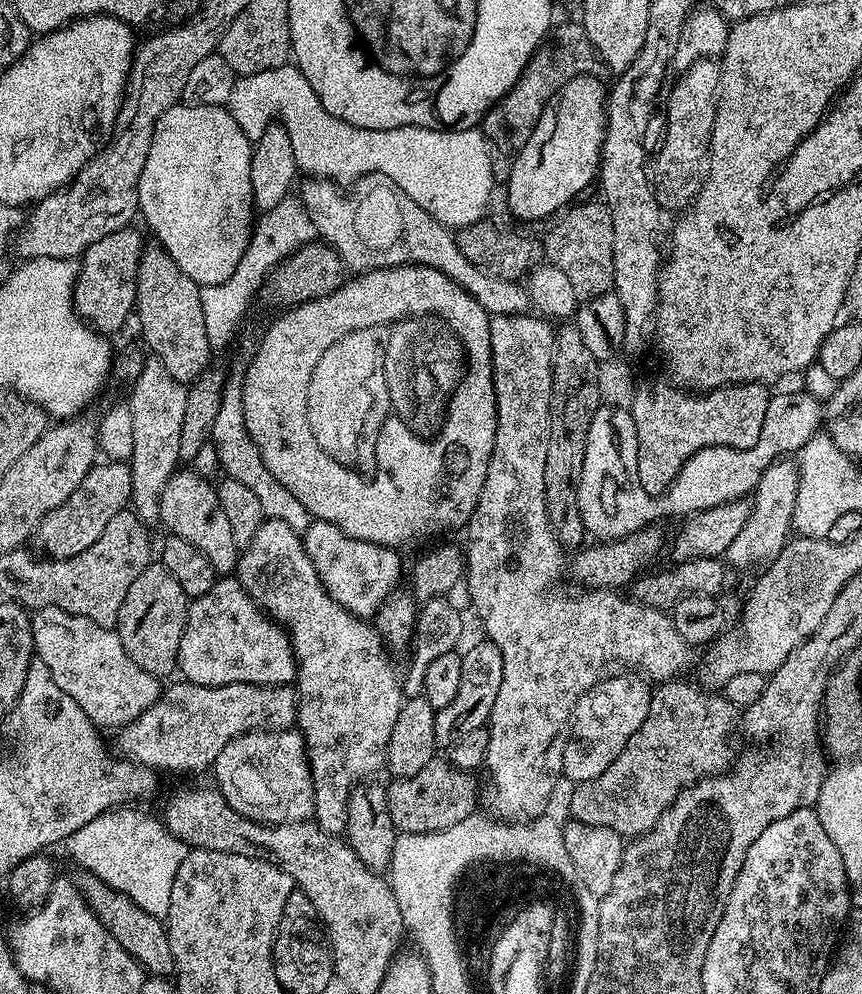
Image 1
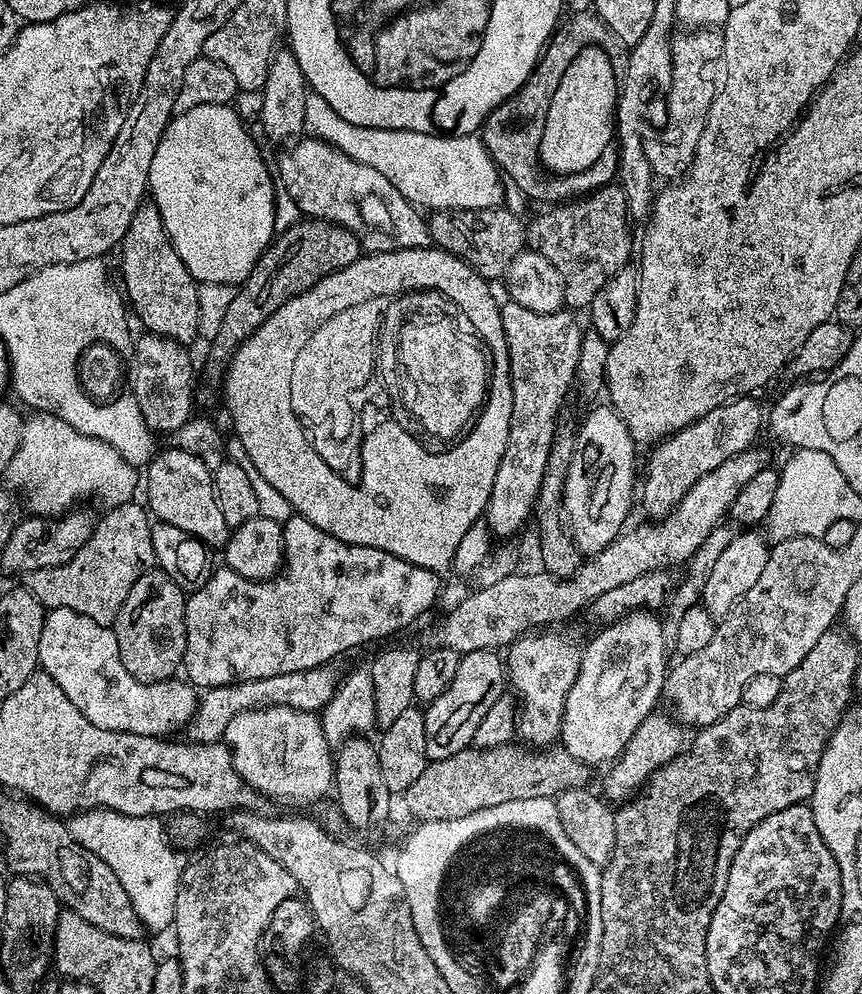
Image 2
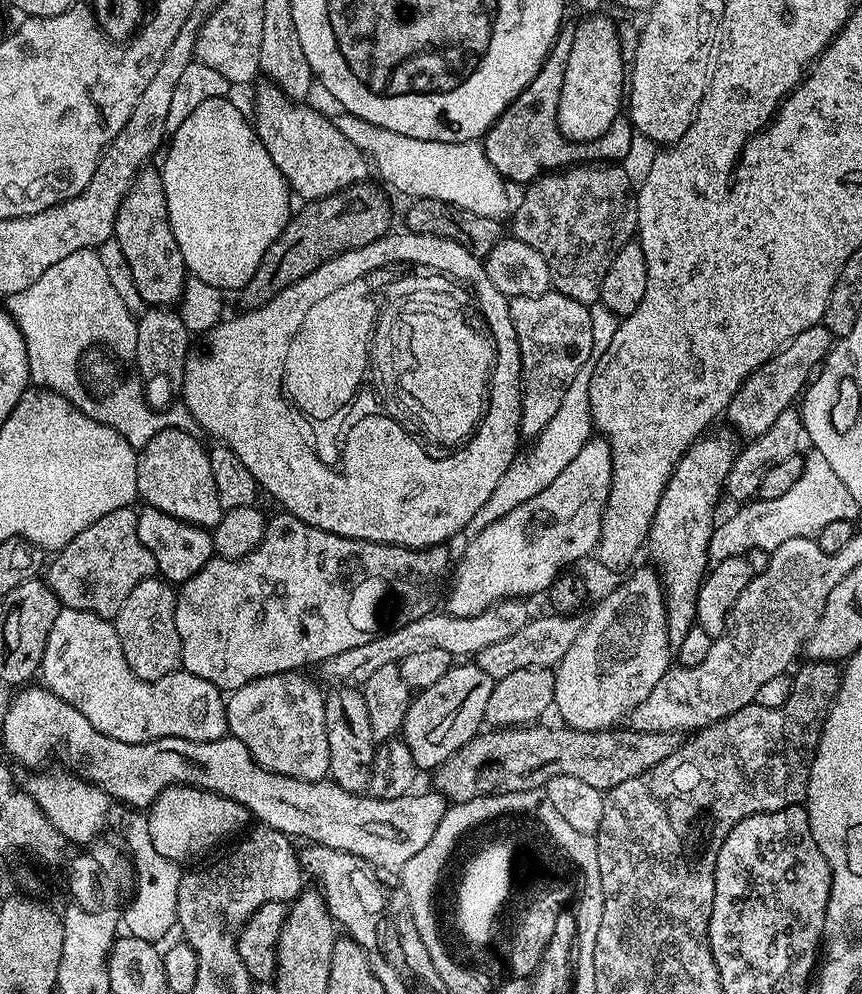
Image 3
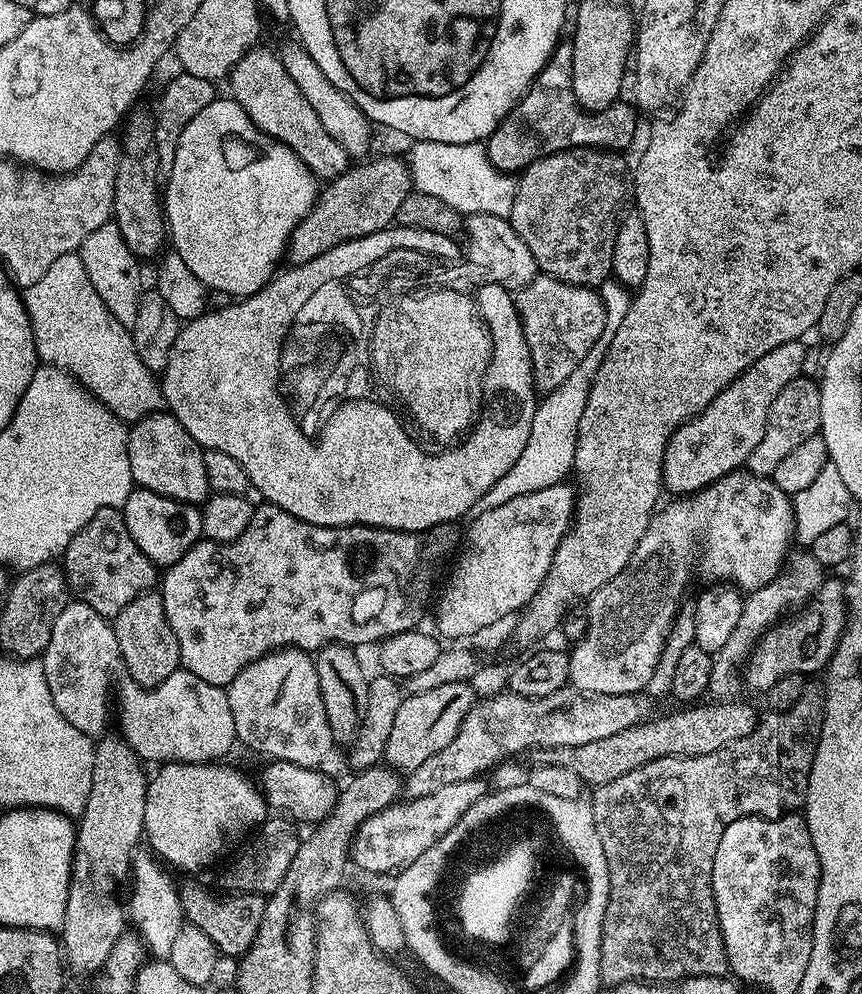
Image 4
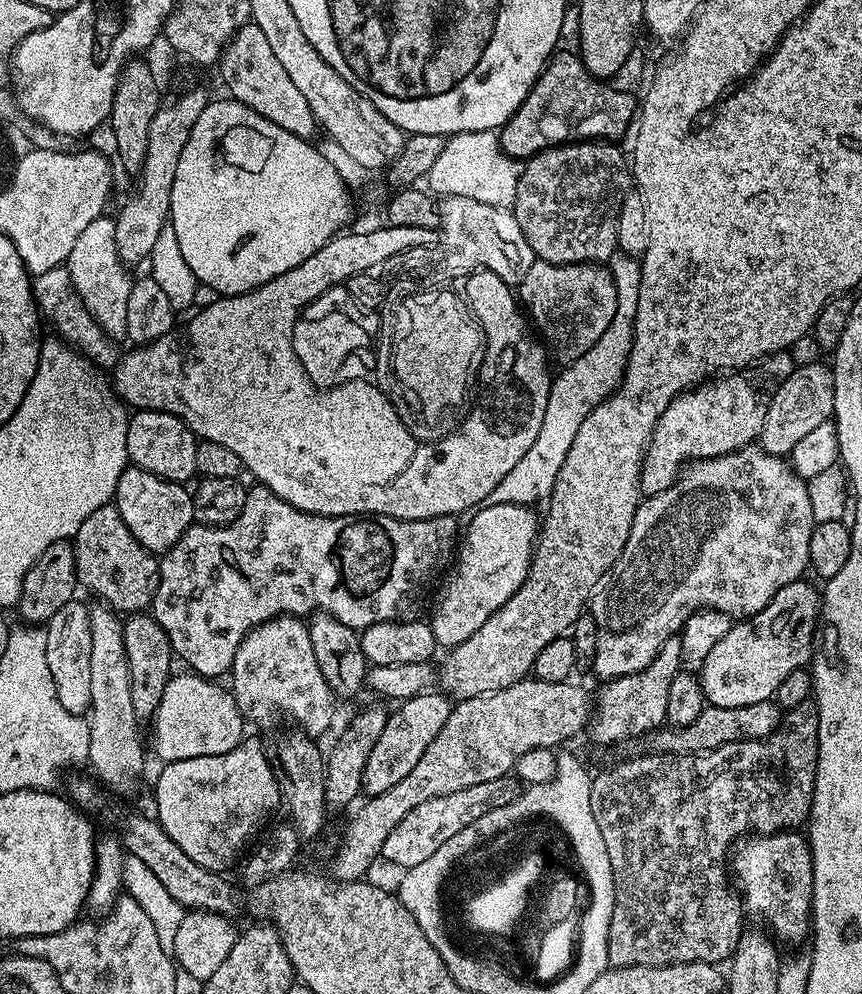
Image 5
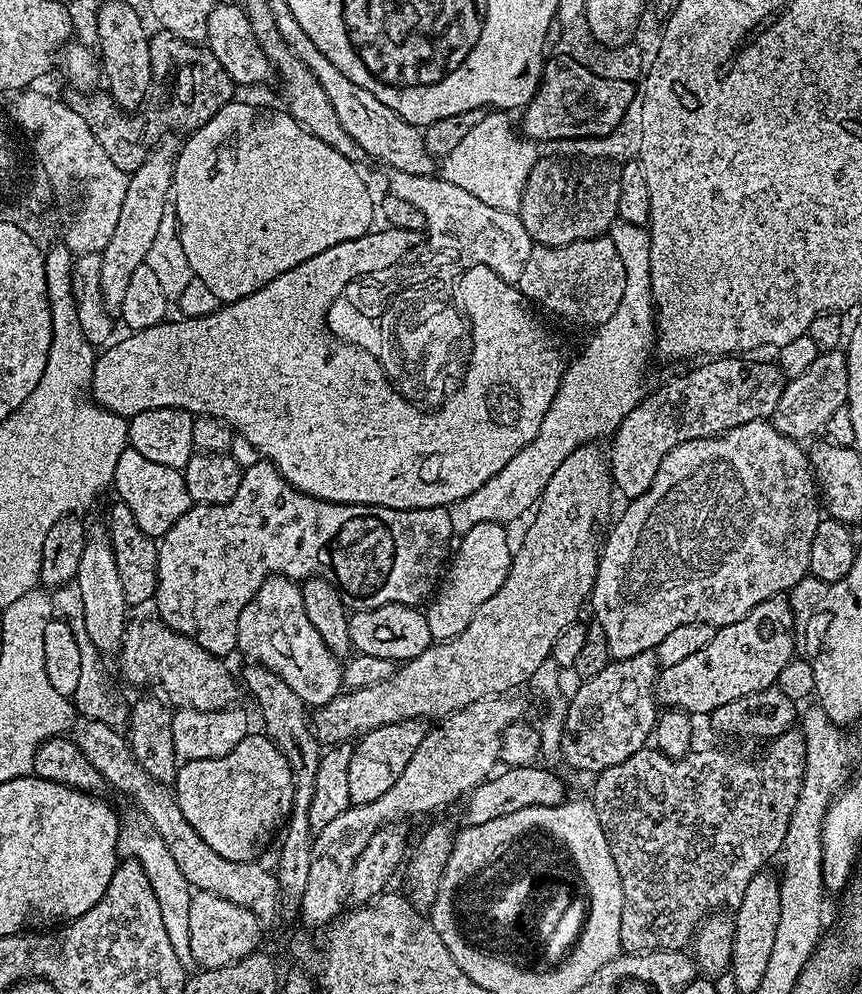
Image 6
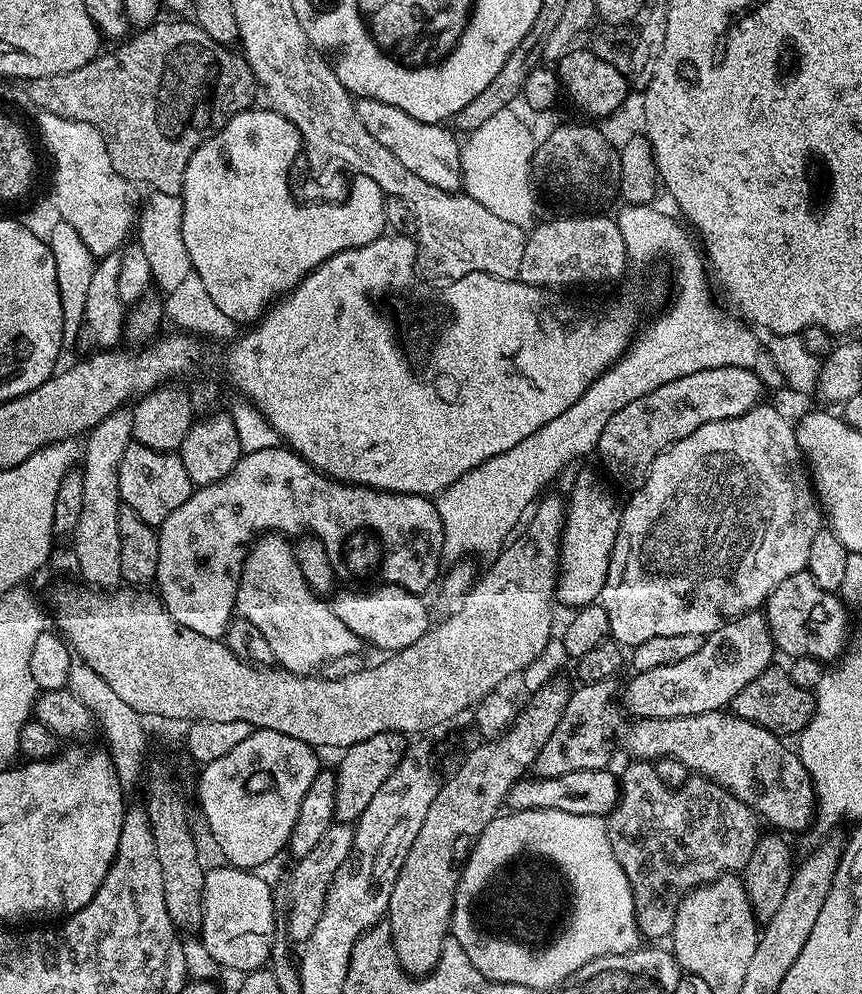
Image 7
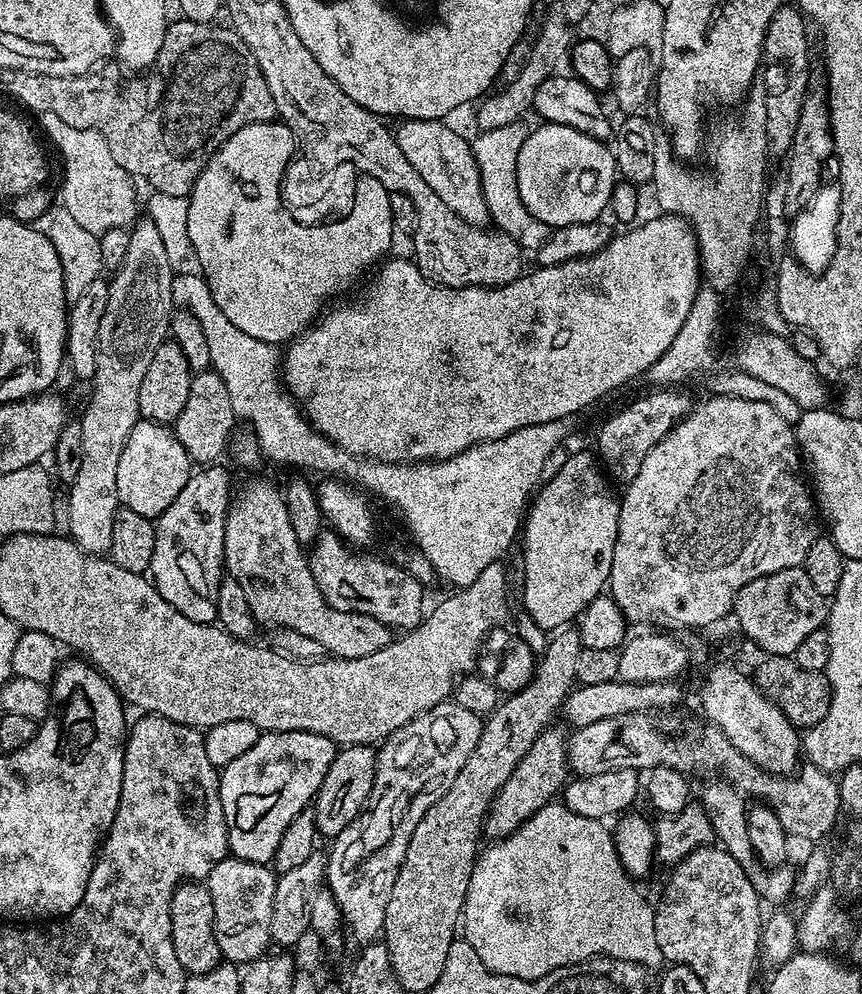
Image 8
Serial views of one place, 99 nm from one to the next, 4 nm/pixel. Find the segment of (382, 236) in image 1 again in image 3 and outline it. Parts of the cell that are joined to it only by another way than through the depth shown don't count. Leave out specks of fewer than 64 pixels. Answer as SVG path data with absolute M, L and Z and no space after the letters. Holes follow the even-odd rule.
M263 83L255 85L254 127L262 146L266 146L266 154L274 158L274 166L282 170L289 188L299 199L301 196L301 201L321 200L369 179L368 157L342 134L342 130L338 130L335 119L327 120L322 113L307 108L307 103L290 100L277 84Z

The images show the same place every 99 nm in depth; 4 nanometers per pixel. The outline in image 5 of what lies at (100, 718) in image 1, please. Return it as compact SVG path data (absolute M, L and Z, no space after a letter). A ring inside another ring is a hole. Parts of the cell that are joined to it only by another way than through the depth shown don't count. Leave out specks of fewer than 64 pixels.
M74 598L54 614L46 625L42 636L42 647L46 654L46 666L50 666L50 678L54 682L56 701L60 704L61 713L83 717L88 710L90 702L90 618L88 617L89 605L79 604L79 599ZM180 674L173 675L169 680L166 690L162 694L162 698L158 702L158 710L153 714L150 721L150 727L152 727L152 744L150 740L150 748L156 751L156 756L160 759L160 762L171 762L173 760L185 760L186 758L206 758L210 754L227 754L230 750L234 750L245 739L246 733L244 733L244 727L246 727L246 721L244 715L238 710L236 705L236 697L232 695L231 691L227 687L224 688L212 678L205 678L195 674L187 674L188 676L180 676Z

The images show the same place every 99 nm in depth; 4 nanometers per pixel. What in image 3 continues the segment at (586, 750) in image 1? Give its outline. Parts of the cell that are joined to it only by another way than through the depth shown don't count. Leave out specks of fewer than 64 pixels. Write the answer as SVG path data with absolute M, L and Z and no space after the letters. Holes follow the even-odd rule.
M637 567L613 592L608 592L600 600L600 605L592 612L592 617L583 621L583 628L574 639L574 644L570 646L564 657L555 665L555 682L554 682L554 708L555 711L560 711L560 716L565 725L569 728L577 728L580 732L602 732L612 730L617 727L616 724L625 719L628 713L634 710L634 706L638 706L638 702L645 700L650 694L650 690L654 690L654 686L658 686L658 678L662 678L662 674L666 674L670 667L670 649L668 647L668 635L666 634L666 610L664 609L664 586L660 582L660 573L655 567L648 568Z

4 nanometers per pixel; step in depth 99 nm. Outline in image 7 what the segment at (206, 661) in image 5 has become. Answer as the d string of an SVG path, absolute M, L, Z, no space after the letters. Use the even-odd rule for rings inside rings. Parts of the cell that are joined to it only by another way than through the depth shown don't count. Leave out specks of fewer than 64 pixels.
M287 446L255 450L254 453L243 453L240 461L234 466L234 470L230 470L230 474L226 474L226 478L213 484L199 485L190 494L190 498L186 498L186 502L182 502L182 506L178 506L178 510L174 510L174 514L170 514L170 518L166 518L166 522L162 522L158 526L158 574L154 584L158 589L161 602L174 618L174 622L186 626L186 630L195 630L197 634L206 634L206 638L221 639L234 619L236 595L240 585L240 575L244 569L244 559L248 556L248 549L257 537L269 530L275 530L289 538L296 538L304 533L317 536L326 546L326 554L332 558L332 569L340 578L357 576L360 580L376 580L372 582L380 584L397 584L398 587L404 588L408 592L424 594L427 593L426 590L432 583L432 587L437 583L442 572L440 560L442 561L444 556L444 527L435 503L429 497L415 496L405 492L379 492L376 488L366 488L363 484L343 484L342 481L334 480L331 476L319 472L317 468L306 463L298 453L293 452Z

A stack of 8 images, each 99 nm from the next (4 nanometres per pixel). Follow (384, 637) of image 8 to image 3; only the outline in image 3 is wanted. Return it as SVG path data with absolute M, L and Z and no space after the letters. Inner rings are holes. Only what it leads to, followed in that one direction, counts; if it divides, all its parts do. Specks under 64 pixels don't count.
M300 670L270 674L235 689L226 700L228 731L248 747L252 757L266 770L299 780L322 780L328 776L330 766L330 746L326 746L325 693L320 692L315 679L307 680L304 675Z

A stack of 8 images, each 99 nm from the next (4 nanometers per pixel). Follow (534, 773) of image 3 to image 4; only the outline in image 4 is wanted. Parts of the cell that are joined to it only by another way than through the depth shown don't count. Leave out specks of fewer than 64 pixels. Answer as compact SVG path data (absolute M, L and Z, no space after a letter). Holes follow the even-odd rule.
M736 702L704 703L686 706L682 712L672 712L669 716L657 715L646 719L641 724L630 726L630 730L618 730L618 734L610 734L610 738L586 742L586 746L543 749L539 753L539 763L568 767L578 774L585 785L599 786L614 782L614 778L622 778L622 774L630 774L630 770L638 770L658 758L714 754L714 750L722 750L728 744L738 742L738 738L746 738L746 734L756 729L758 712L750 705L732 704Z

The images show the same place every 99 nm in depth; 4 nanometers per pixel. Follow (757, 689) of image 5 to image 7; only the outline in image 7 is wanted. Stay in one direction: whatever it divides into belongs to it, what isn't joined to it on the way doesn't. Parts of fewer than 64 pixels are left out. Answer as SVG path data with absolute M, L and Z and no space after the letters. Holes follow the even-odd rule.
M763 611L745 612L704 637L702 646L695 654L690 654L690 658L682 658L682 662L670 666L636 672L628 689L622 692L623 711L638 720L653 720L727 709L742 686L754 682L758 674L770 667L772 652L774 637Z

